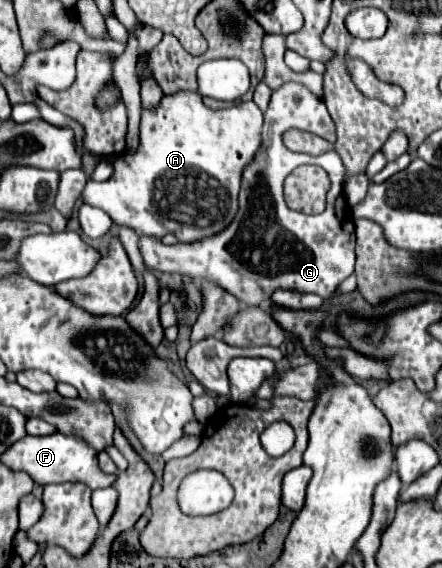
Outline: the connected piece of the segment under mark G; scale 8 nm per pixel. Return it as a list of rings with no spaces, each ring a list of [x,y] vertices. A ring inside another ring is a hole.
[[[294,82],[274,90],[264,112],[264,124],[260,132],[262,144],[242,172],[240,206],[234,220],[216,236],[190,244],[166,246],[152,236],[140,236],[140,252],[146,266],[180,276],[188,274],[196,280],[210,280],[248,306],[266,304],[272,292],[278,288],[294,290],[298,294],[318,294],[320,298],[334,298],[340,282],[344,282],[354,272],[356,260],[354,236],[344,226],[352,224],[342,186],[346,168],[334,150],[320,156],[290,152],[282,144],[282,132],[290,128],[310,130],[328,142],[336,142],[334,122],[322,100],[318,100],[302,84]],[[306,162],[322,166],[330,174],[332,182],[326,198],[326,210],[316,216],[290,210],[282,194],[286,176]]]

